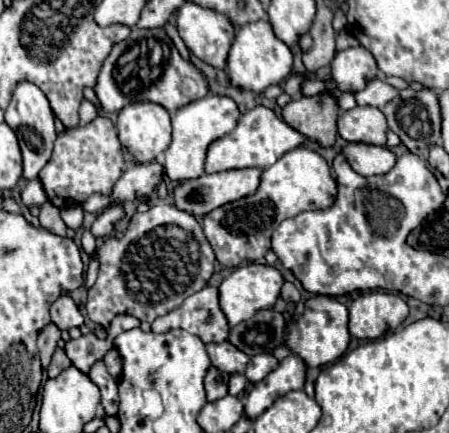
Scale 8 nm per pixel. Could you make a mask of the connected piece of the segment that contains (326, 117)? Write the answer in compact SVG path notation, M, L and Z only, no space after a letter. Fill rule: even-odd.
M330 96L298 98L282 108L282 118L288 126L324 148L332 148L336 142L338 102Z

